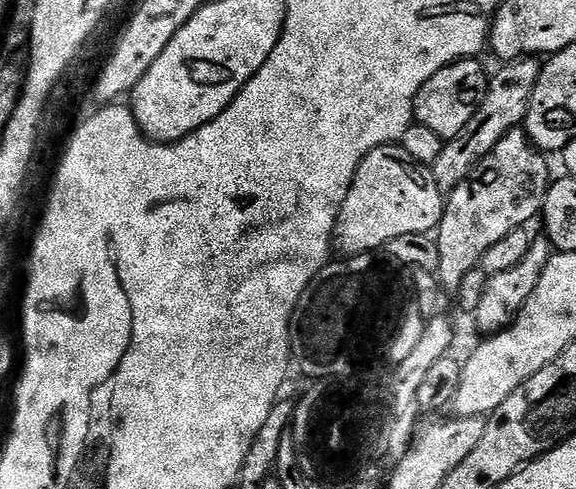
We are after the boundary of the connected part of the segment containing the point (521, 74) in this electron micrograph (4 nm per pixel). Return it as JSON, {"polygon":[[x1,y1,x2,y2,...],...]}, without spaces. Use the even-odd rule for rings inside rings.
{"polygon":[[528,56,508,61,500,65,496,74,490,75,487,83,487,95,485,100,473,112,473,120,461,128,457,136,446,139,443,143,443,151,437,157,435,163,429,166,433,180,437,180,437,188,444,196,451,193,473,172,473,168,497,144,501,144,501,136,505,136,511,130,518,130,526,123,529,100,533,96,533,88,537,88,537,80,541,69,541,62,538,57]]}

